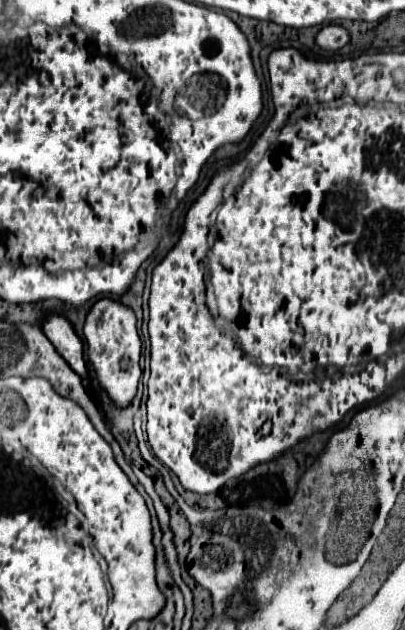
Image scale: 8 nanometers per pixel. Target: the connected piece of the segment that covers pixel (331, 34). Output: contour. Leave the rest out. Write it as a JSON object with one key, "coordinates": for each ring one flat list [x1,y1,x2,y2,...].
{"coordinates":[[328,25,328,27,324,27,324,29,318,33,316,41,318,41,318,45,320,45,322,49,334,51,334,49,344,47,344,45,350,41,350,31,348,31,346,27,342,27,342,25]]}

